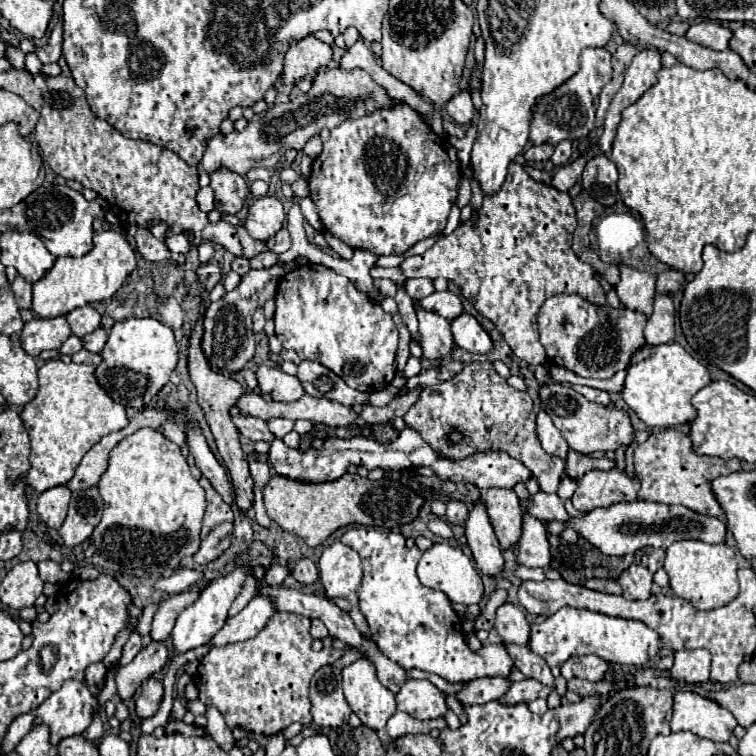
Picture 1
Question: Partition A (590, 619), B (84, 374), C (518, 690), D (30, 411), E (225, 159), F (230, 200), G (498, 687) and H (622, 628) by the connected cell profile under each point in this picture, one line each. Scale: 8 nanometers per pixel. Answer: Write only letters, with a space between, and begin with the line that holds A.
A H
B D
C
E
F
G

